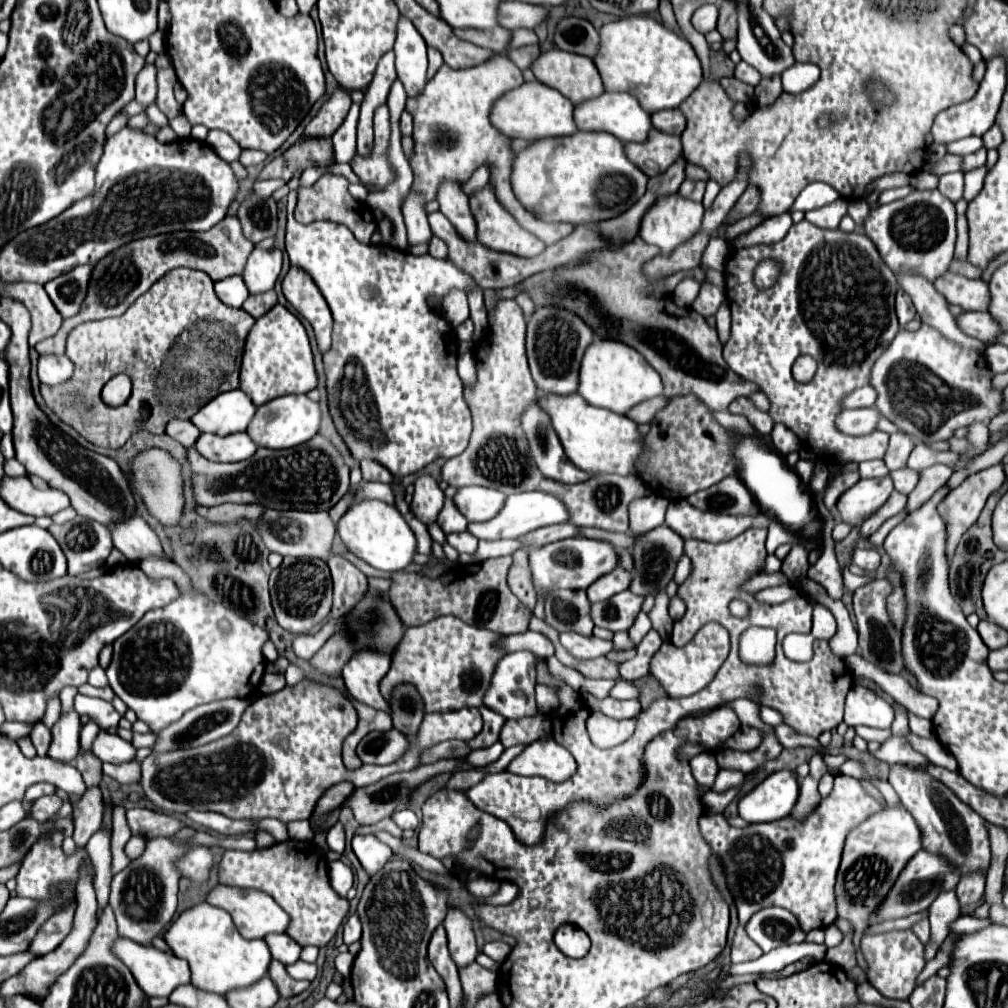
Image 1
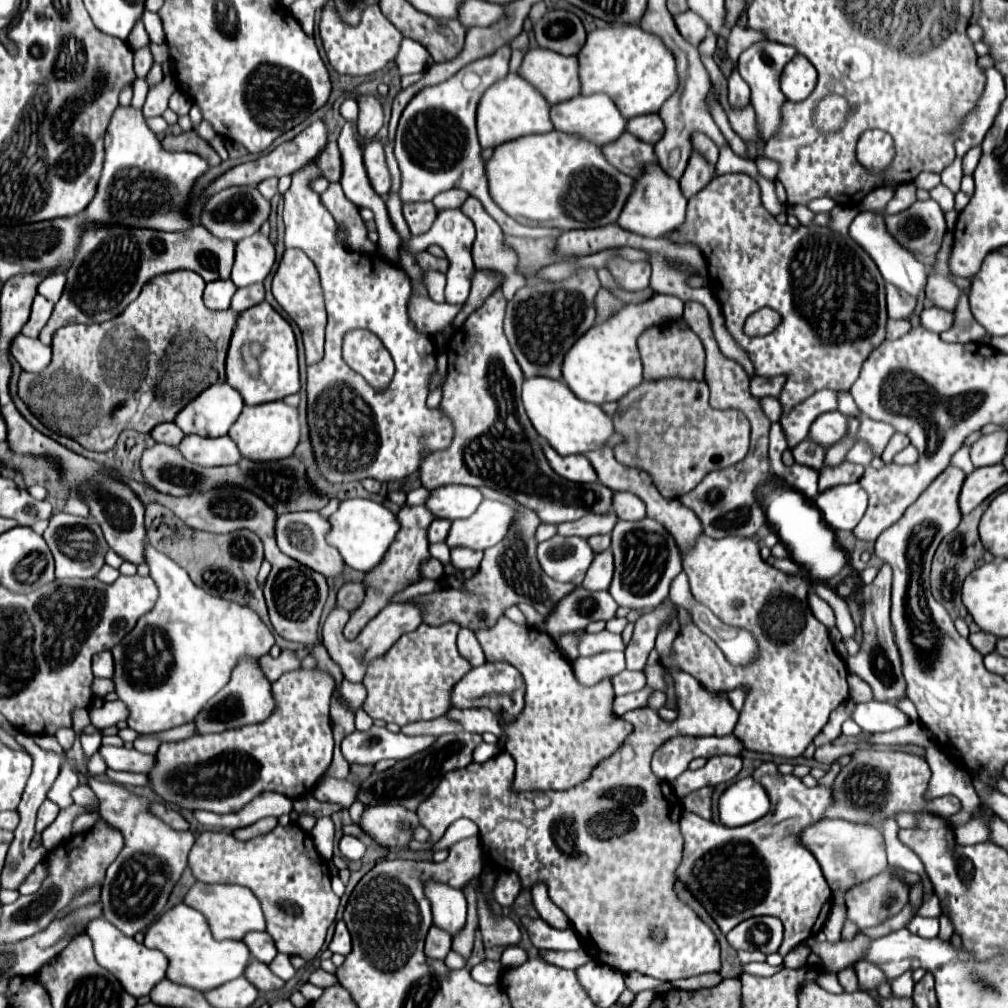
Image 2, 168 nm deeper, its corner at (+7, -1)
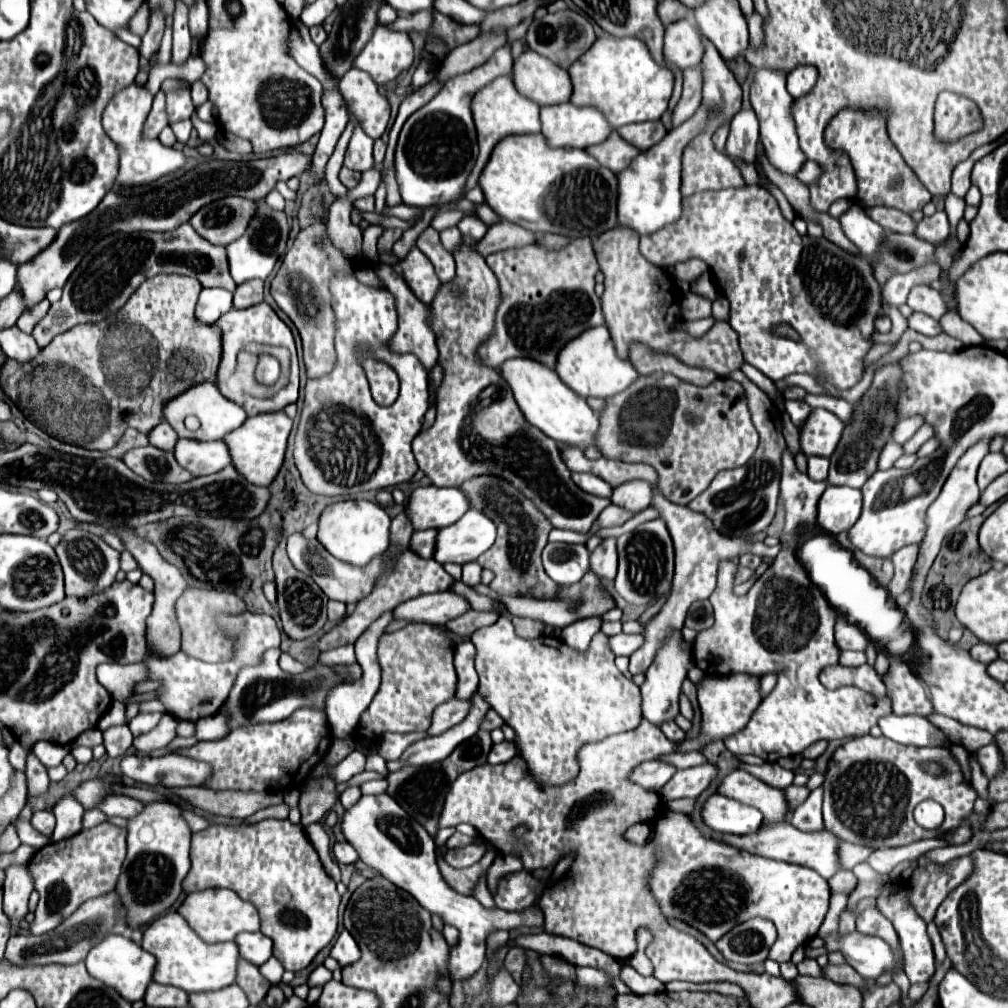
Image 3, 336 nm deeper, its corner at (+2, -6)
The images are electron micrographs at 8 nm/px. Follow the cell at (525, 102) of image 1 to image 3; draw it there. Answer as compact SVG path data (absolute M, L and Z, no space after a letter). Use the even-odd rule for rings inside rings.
M502 76L496 78L492 84L484 86L478 96L472 100L472 114L474 114L474 124L478 130L478 162L476 168L482 170L484 164L488 162L494 146L504 138L504 136L514 136L514 134L538 134L540 132L540 106L532 102L530 98L522 96L516 86L512 76Z

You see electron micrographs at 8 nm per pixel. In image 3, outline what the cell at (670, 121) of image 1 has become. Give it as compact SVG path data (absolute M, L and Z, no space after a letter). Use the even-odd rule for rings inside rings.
M656 120L656 122L638 122L622 126L618 134L624 136L624 140L628 140L630 144L636 144L640 150L648 150L654 144L658 144L668 134L668 130L660 120Z

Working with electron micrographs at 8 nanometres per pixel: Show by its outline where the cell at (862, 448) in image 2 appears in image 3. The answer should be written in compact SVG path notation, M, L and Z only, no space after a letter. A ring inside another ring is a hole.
M886 442L880 450L880 458L878 458L878 470L884 468L892 468L892 464L902 456L902 446L896 442Z

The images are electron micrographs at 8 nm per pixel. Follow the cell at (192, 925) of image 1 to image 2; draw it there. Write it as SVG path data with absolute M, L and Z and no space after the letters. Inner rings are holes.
M179 903L173 909L165 911L157 919L157 923L147 929L143 943L149 949L159 949L169 959L167 979L193 987L197 991L215 989L227 981L241 977L251 959L251 953L243 941L215 941L205 917L185 903Z

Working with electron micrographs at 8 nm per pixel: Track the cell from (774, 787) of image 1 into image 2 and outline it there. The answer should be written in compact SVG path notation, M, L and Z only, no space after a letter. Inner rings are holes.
M751 777L731 783L719 797L719 823L725 827L741 827L761 819L769 811L765 789Z

